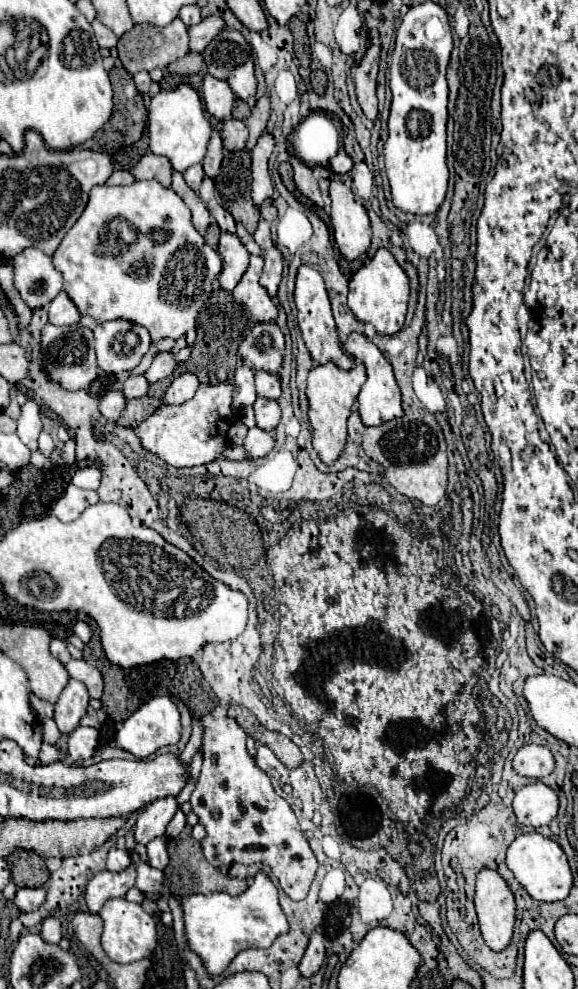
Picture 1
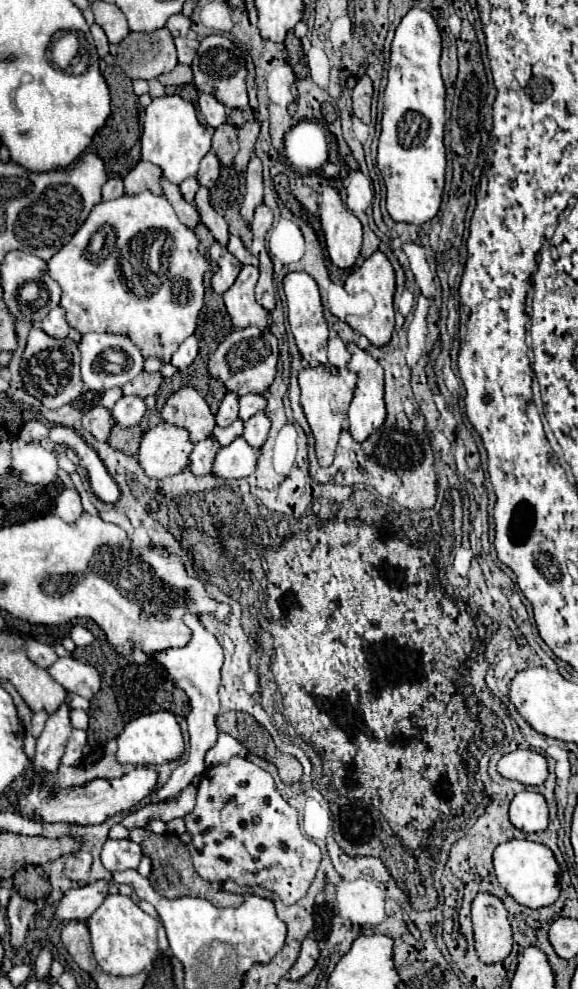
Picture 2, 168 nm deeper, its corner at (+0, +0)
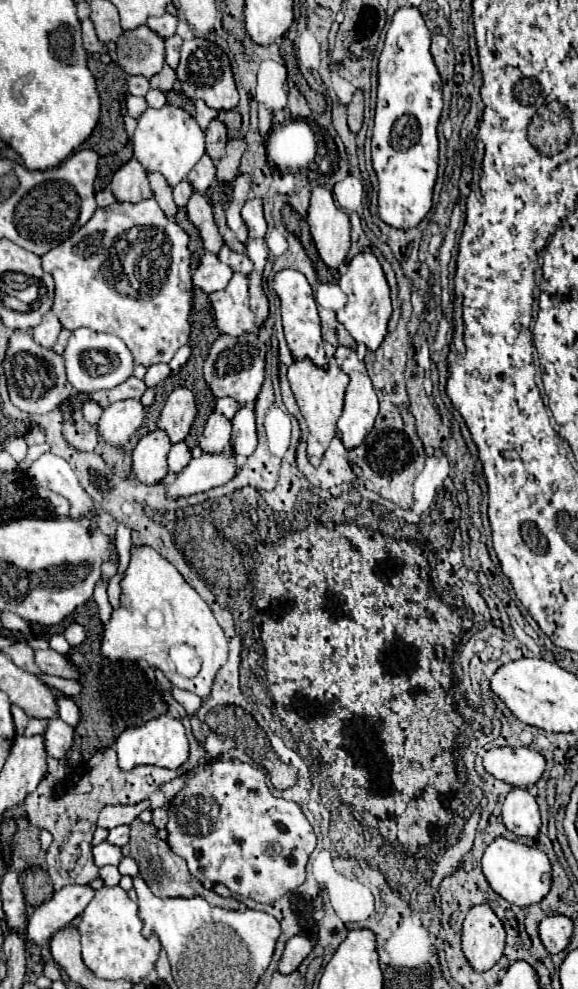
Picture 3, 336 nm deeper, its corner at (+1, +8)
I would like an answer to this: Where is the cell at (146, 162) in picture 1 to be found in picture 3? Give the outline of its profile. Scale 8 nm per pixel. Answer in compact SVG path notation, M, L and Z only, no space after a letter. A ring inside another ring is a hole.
M130 159L122 165L112 177L110 187L118 201L142 201L152 197L152 189L148 183L148 171L138 159Z

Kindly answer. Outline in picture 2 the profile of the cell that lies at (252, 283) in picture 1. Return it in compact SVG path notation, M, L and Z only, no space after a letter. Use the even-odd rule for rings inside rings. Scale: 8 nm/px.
M243 267L231 289L223 295L223 303L227 307L227 313L231 317L233 329L245 329L249 325L257 329L265 329L267 311L257 303L255 299L255 283L259 277L257 267Z

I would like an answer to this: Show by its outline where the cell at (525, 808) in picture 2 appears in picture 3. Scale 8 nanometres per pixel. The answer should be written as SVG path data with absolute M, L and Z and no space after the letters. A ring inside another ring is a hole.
M514 787L502 805L502 821L518 837L536 837L540 829L536 799L526 789Z

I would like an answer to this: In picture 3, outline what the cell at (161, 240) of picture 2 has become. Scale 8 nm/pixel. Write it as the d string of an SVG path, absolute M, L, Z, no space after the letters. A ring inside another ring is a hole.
M154 197L138 201L138 203L114 203L110 207L98 207L92 215L92 219L80 227L72 237L68 237L64 243L60 243L58 247L50 249L46 255L42 255L42 269L46 273L50 273L54 277L56 283L56 295L54 295L54 305L52 311L56 313L56 317L60 319L62 327L74 331L80 327L88 327L94 331L104 331L104 333L112 333L116 337L120 337L126 347L134 353L134 361L142 363L142 365L154 365L154 363L170 363L170 359L174 357L174 353L178 351L178 347L188 343L190 337L190 309L192 309L192 269L190 269L190 249L188 249L188 233L174 221L168 219L164 215L164 211L160 209L160 205L156 203Z

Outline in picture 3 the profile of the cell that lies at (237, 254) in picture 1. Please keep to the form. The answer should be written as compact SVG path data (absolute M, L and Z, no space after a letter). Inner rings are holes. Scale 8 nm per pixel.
M204 253L200 259L198 269L194 271L194 285L204 289L206 293L214 293L218 289L224 289L230 283L232 269L218 259L214 253Z

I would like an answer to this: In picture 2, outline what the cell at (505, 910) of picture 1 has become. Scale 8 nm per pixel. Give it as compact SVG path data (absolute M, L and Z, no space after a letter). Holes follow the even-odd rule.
M479 893L473 899L473 935L475 951L487 965L503 961L511 953L513 935L503 903L489 895Z

